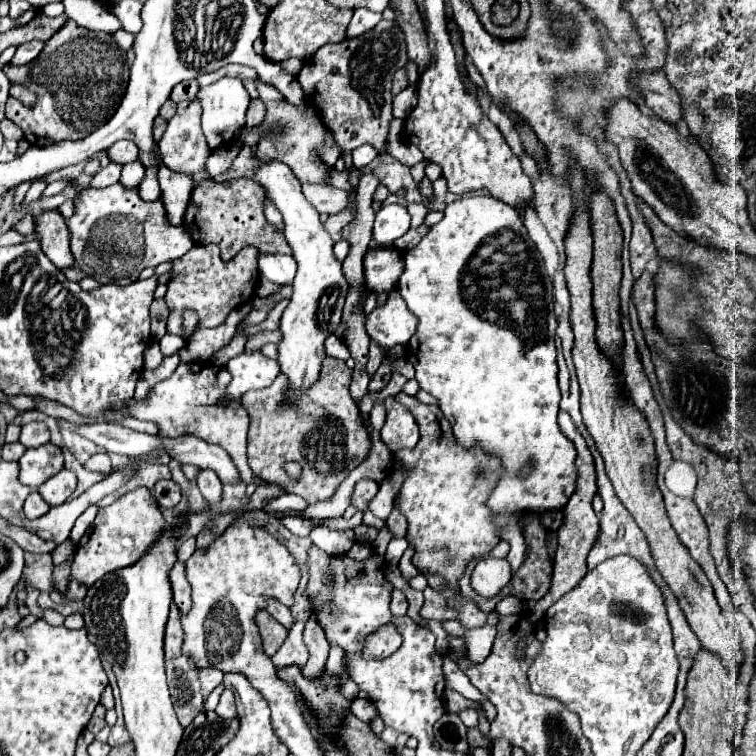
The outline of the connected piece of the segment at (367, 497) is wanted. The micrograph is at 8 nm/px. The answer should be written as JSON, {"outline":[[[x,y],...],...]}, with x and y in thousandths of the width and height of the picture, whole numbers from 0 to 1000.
{"outline":[[[483,632],[483,635],[475,635],[467,646],[467,653],[464,653],[464,667],[472,672],[472,675],[485,675],[485,667],[491,664],[491,659],[499,653],[501,648],[501,640]]]}

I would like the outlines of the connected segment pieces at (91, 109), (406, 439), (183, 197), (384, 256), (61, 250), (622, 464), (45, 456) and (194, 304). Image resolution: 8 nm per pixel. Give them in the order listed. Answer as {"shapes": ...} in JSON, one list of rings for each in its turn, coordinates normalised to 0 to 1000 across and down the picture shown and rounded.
{"shapes":[[[[89,26],[44,82],[33,87],[9,85],[4,95],[15,108],[38,116],[49,127],[44,140],[30,140],[22,132],[9,135],[9,156],[33,175],[33,183],[44,193],[112,183],[112,177],[120,177],[152,151],[171,108],[165,66],[144,45],[115,40],[97,26]]],[[[520,524],[509,529],[509,540],[512,556],[504,569],[507,585],[515,590],[515,595],[546,593],[554,582],[554,563],[546,548],[536,537],[530,537]]],[[[205,206],[205,212],[213,214],[208,222],[208,238],[213,246],[213,265],[221,278],[221,291],[224,291],[224,296],[237,299],[242,294],[242,283],[250,270],[255,230],[234,230],[234,228],[218,222],[213,206]]],[[[525,328],[488,331],[480,341],[483,376],[491,386],[504,389],[525,381],[528,362],[533,360],[533,336]]],[[[65,278],[49,286],[49,307],[60,339],[65,339],[78,357],[97,352],[99,344],[91,328],[91,304],[86,288],[75,278]]],[[[776,278],[766,280],[758,291],[755,307],[747,317],[750,328],[750,349],[747,349],[747,368],[755,386],[755,429],[761,439],[761,455],[758,455],[758,479],[769,511],[769,548],[771,558],[779,569],[779,574],[787,582],[790,595],[798,603],[803,630],[813,646],[813,653],[824,664],[824,669],[835,677],[843,696],[851,701],[861,735],[866,741],[866,749],[882,775],[890,780],[890,786],[898,794],[901,807],[906,810],[906,817],[914,828],[914,833],[927,847],[927,854],[935,860],[943,860],[954,868],[954,873],[964,881],[970,897],[978,892],[978,878],[983,876],[983,860],[980,860],[980,844],[972,839],[964,828],[959,815],[954,812],[954,804],[943,788],[943,775],[927,749],[914,738],[911,728],[898,717],[890,696],[885,693],[877,656],[869,646],[869,603],[866,603],[866,587],[864,577],[858,571],[853,550],[837,537],[835,526],[821,529],[819,526],[819,511],[824,511],[821,500],[813,497],[808,479],[795,468],[790,452],[787,452],[787,421],[782,407],[782,333],[784,333],[784,312],[779,299],[779,283]]],[[[67,585],[54,587],[49,593],[38,593],[25,608],[25,616],[25,635],[41,646],[52,646],[62,632],[67,632],[83,619],[81,593]]],[[[258,323],[245,339],[226,344],[229,368],[221,373],[218,402],[224,407],[221,439],[242,442],[242,410],[255,410],[261,415],[261,434],[284,434],[298,426],[303,413],[332,399],[340,392],[343,373],[343,331],[337,325],[324,325],[306,347],[290,341],[290,328],[276,323]]]]}

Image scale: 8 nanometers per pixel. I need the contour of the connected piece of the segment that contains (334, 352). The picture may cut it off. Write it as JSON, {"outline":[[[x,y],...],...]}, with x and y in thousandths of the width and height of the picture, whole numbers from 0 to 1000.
{"outline":[[[438,442],[430,451],[430,467],[431,471],[438,471],[448,476],[460,476],[463,474],[463,466],[458,458],[455,450]]]}

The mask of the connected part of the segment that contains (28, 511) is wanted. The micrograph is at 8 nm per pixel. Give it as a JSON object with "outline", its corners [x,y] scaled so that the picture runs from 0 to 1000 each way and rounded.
{"outline":[[[41,651],[38,659],[33,661],[33,683],[36,683],[36,685],[52,685],[52,683],[62,680],[65,672],[67,672],[67,669],[65,669],[49,651]]]}

